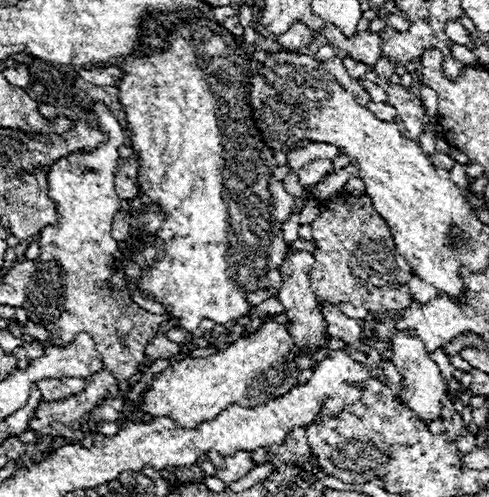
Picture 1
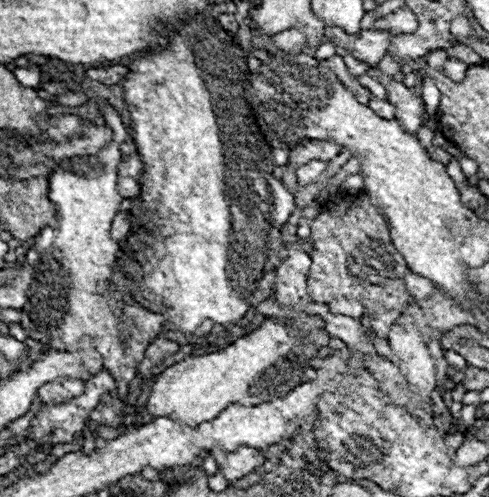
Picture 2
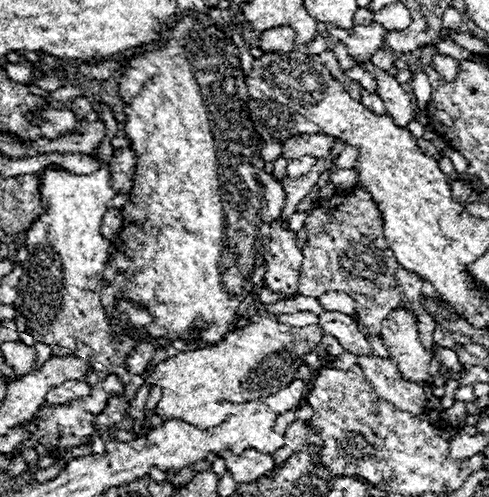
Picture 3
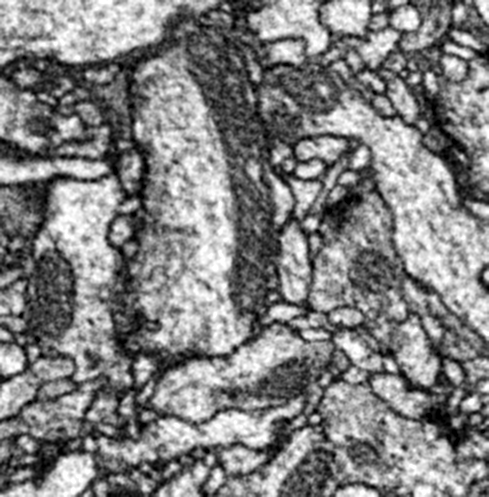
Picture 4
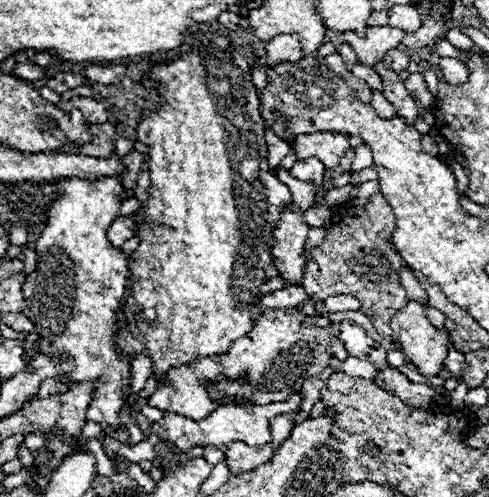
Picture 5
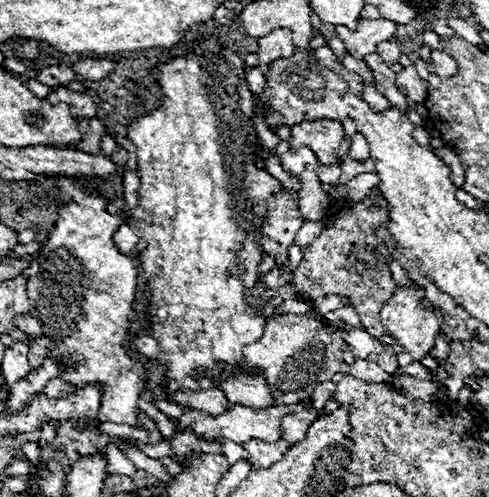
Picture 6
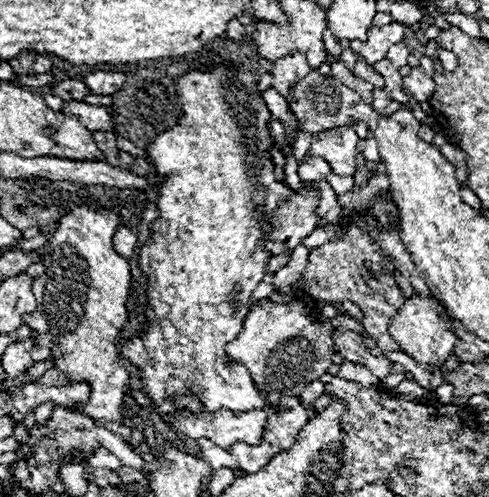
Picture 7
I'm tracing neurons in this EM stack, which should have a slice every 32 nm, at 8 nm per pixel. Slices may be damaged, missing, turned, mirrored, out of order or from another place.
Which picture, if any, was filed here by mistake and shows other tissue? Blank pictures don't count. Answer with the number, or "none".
none

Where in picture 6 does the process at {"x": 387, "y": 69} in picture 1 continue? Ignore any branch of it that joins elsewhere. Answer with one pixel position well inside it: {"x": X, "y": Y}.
{"x": 391, "y": 52}

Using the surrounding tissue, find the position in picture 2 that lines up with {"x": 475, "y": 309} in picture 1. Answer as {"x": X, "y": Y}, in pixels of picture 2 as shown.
{"x": 472, "y": 301}

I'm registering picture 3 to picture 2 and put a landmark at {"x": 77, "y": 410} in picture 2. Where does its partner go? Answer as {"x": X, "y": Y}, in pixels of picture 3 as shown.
{"x": 85, "y": 414}

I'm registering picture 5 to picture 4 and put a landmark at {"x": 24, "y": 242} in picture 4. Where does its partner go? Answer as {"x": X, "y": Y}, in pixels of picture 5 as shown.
{"x": 26, "y": 238}

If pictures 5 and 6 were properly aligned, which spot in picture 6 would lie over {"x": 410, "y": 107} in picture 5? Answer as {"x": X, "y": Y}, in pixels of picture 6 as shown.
{"x": 402, "y": 101}

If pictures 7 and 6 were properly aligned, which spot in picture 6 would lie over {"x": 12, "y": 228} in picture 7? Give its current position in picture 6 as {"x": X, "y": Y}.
{"x": 10, "y": 231}

